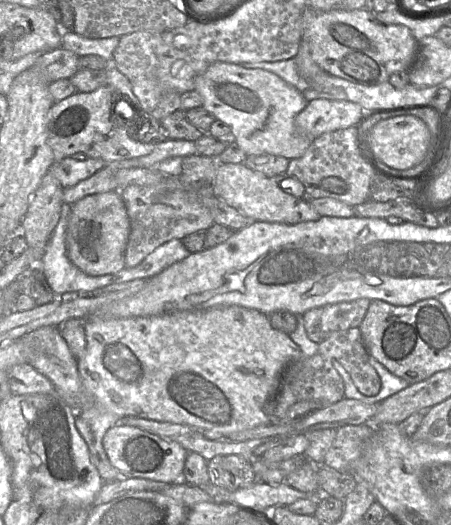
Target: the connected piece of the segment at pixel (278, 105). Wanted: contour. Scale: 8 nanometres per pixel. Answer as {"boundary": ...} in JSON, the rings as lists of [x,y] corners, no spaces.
{"boundary":[[[215,62],[197,77],[195,90],[202,96],[202,106],[230,126],[235,142],[247,156],[272,154],[291,160],[303,156],[315,139],[300,133],[295,126],[295,117],[308,101],[273,72]]]}

